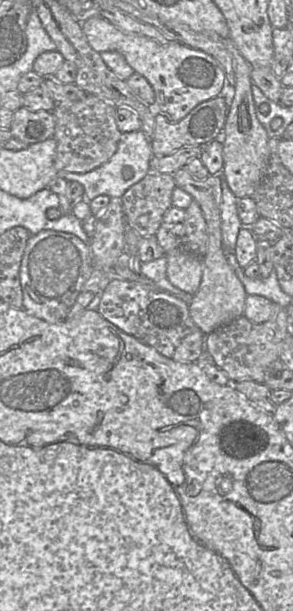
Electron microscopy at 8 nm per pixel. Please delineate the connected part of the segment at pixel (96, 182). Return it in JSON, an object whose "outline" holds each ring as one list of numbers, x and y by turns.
{"outline":[[142,130,122,133,114,155,101,166,87,173,57,171,58,178,75,181,84,187,85,200,91,201,98,195,120,199,135,183,150,173,150,161,154,157,150,139]]}

